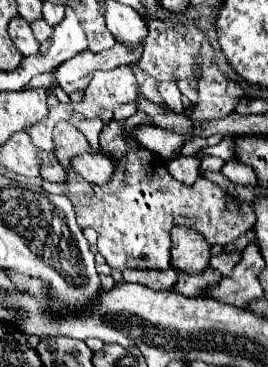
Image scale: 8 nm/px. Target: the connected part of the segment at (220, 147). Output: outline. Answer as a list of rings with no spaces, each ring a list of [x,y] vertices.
[[[224,136],[216,146],[206,146],[197,151],[198,158],[204,158],[206,154],[222,158],[222,160],[232,160],[236,156],[236,136]]]

